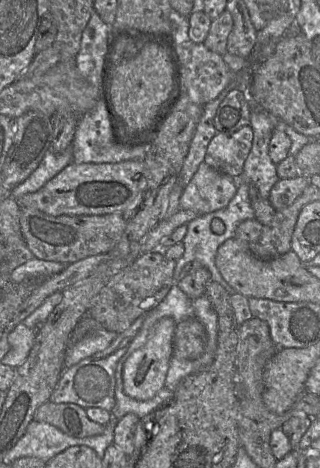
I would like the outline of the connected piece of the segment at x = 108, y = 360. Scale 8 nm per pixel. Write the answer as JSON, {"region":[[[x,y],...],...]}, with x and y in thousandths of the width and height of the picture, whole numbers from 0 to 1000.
{"region":[[[456,673],[434,675],[394,707],[369,714],[325,748],[216,786],[203,786],[159,842],[156,857],[169,861],[231,861],[263,874],[306,870],[347,880],[359,868],[359,788],[366,774],[434,709]]]}

